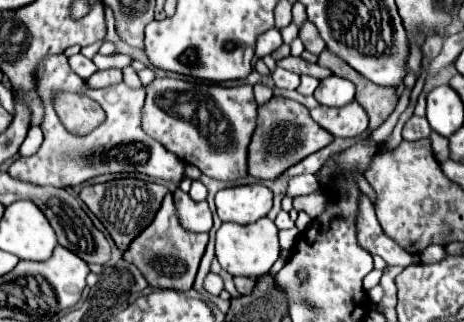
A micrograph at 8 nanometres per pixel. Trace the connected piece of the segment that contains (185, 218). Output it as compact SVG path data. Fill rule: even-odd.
M175 190L175 204L177 204L177 214L179 220L183 224L183 228L187 228L189 232L209 232L213 226L213 216L209 210L209 204L203 202L193 202L189 198L189 194Z

